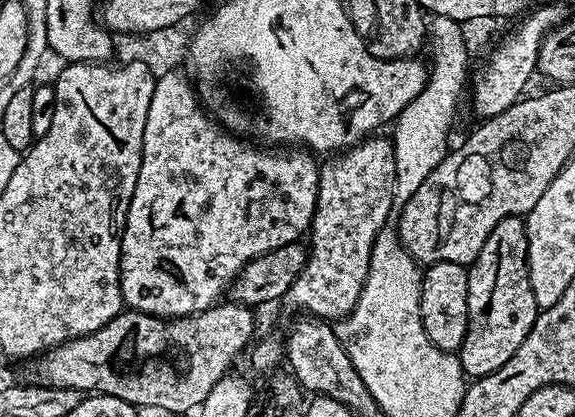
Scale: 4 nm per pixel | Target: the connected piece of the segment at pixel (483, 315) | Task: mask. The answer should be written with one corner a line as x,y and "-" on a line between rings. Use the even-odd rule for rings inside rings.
520,217
503,219
487,235
483,251
468,266
469,286
467,287
467,307
469,322
467,335
463,339
459,356
466,378
476,379
491,375
503,367
519,345
527,338
538,315
535,291
531,289
529,278
529,255
525,222

